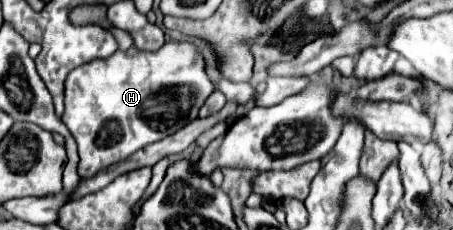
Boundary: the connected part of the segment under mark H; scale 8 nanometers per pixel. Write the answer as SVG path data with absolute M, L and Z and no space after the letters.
M166 42L158 52L144 52L138 48L124 52L118 50L110 58L90 60L74 68L66 78L62 122L78 144L78 176L96 176L102 168L126 160L146 144L158 142L174 134L178 128L184 128L190 124L190 120L198 118L198 112L210 92L214 92L214 84L208 80L204 58L198 54L192 42Z

